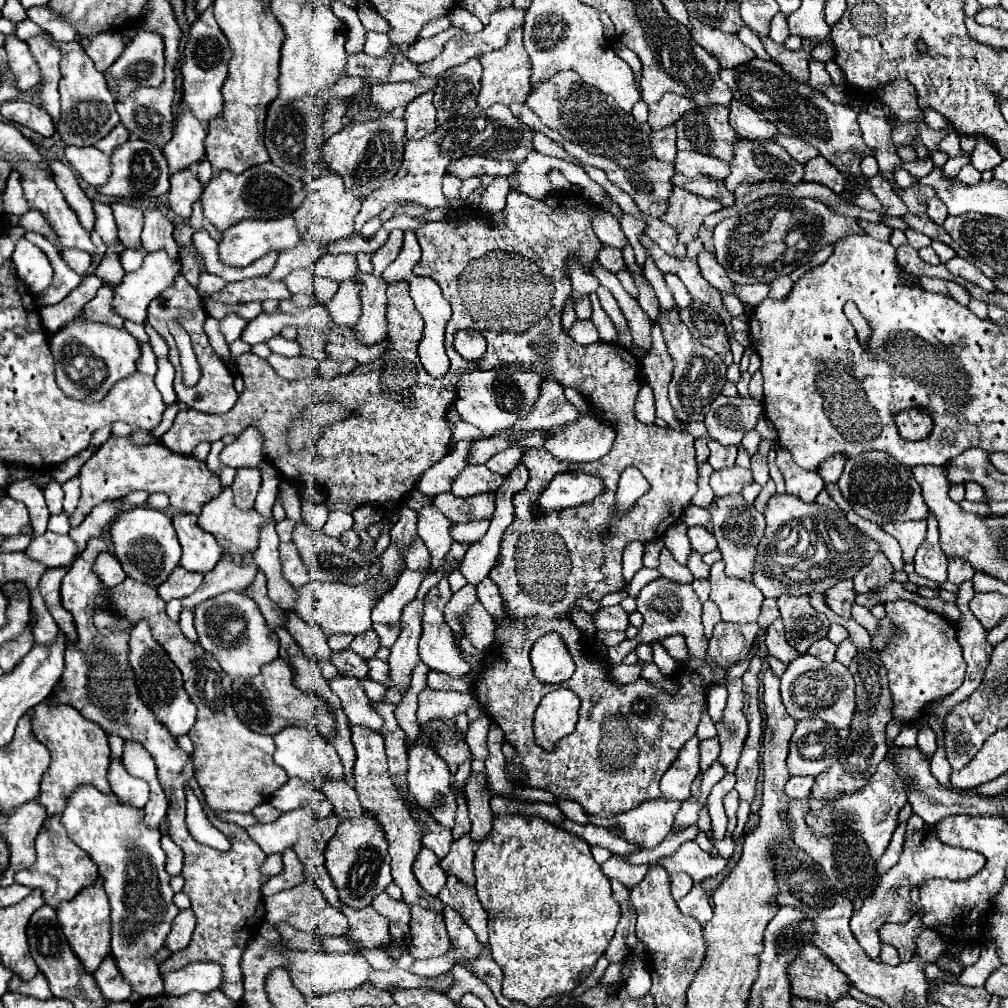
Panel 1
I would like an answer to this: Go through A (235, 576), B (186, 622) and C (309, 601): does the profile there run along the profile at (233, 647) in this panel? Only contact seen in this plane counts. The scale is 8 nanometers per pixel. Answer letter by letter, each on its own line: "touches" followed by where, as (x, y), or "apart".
A: touches (216, 596)
B: touches (195, 627)
C: apart

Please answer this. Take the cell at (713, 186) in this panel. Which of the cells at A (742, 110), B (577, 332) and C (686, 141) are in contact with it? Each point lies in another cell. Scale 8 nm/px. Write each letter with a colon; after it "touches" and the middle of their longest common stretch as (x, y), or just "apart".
A: apart
B: apart
C: apart

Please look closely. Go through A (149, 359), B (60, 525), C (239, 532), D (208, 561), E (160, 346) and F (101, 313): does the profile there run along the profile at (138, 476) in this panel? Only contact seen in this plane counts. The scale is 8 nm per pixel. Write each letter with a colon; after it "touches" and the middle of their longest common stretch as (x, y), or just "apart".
A: apart
B: touches (69, 521)
C: touches (209, 501)
D: touches (189, 512)
E: apart
F: apart

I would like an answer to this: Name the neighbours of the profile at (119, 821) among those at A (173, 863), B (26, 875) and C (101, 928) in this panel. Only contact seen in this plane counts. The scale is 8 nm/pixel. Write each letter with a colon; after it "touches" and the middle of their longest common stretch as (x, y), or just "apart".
A: touches (165, 857)
B: touches (77, 845)
C: touches (110, 911)

